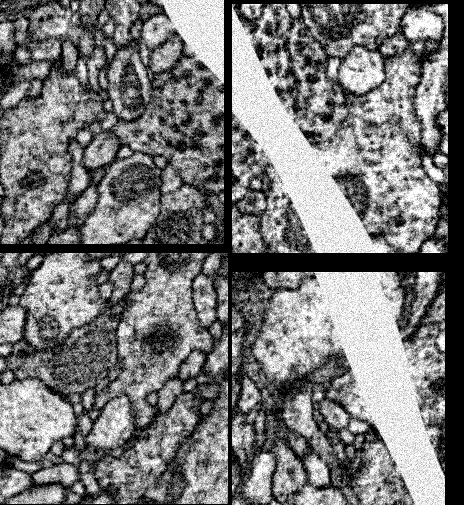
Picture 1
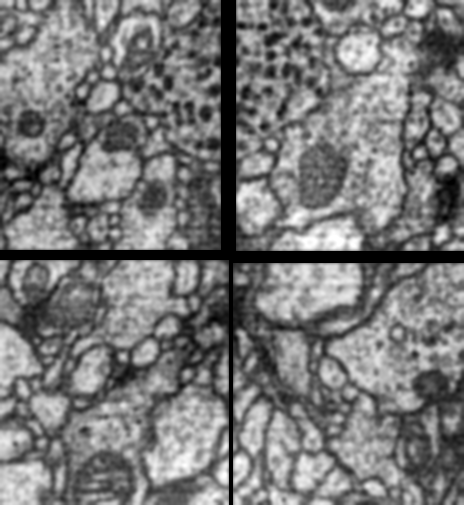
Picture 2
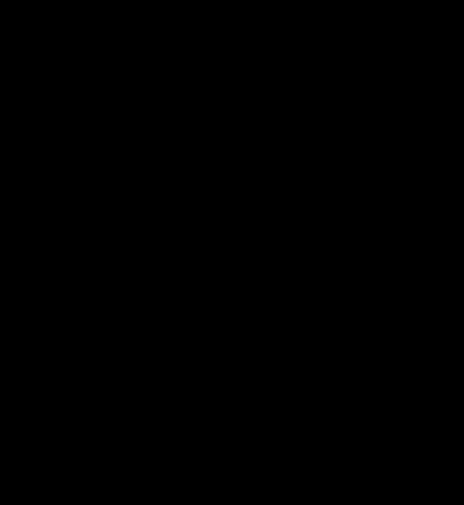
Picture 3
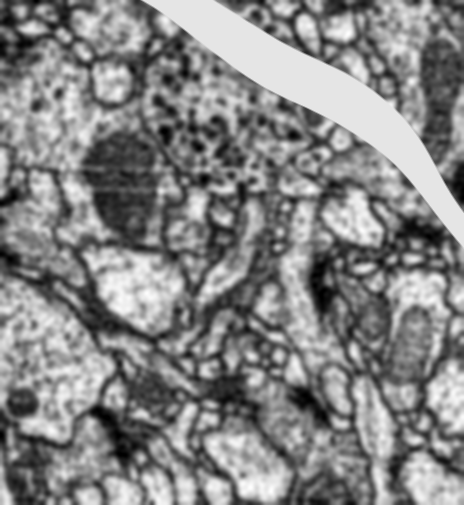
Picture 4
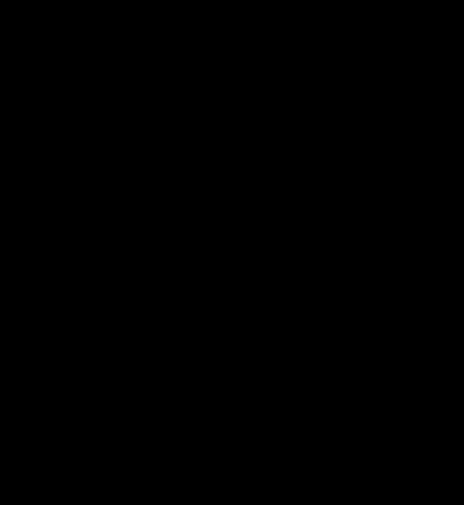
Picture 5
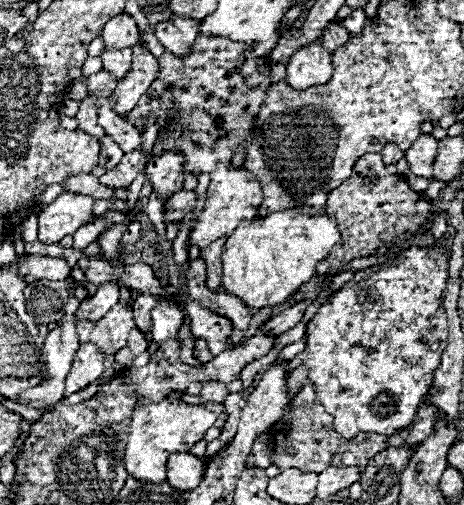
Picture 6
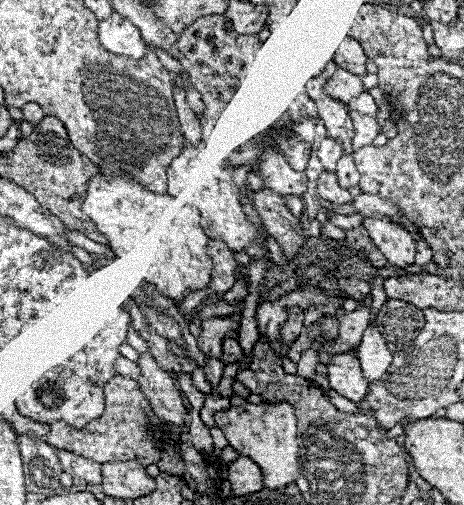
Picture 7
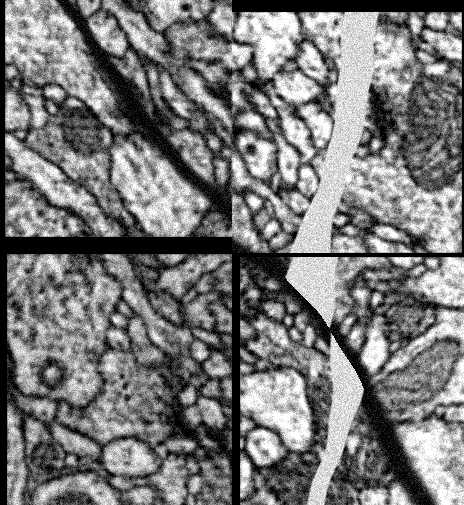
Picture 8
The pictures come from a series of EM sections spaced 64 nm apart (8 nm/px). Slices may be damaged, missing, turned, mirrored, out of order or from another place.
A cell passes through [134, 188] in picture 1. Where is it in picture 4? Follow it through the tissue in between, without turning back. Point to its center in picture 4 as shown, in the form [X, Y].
[349, 218]

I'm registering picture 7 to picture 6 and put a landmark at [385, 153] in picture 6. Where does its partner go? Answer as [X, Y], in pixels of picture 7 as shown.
[37, 116]

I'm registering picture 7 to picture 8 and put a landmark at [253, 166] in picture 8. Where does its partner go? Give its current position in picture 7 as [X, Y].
[292, 163]

